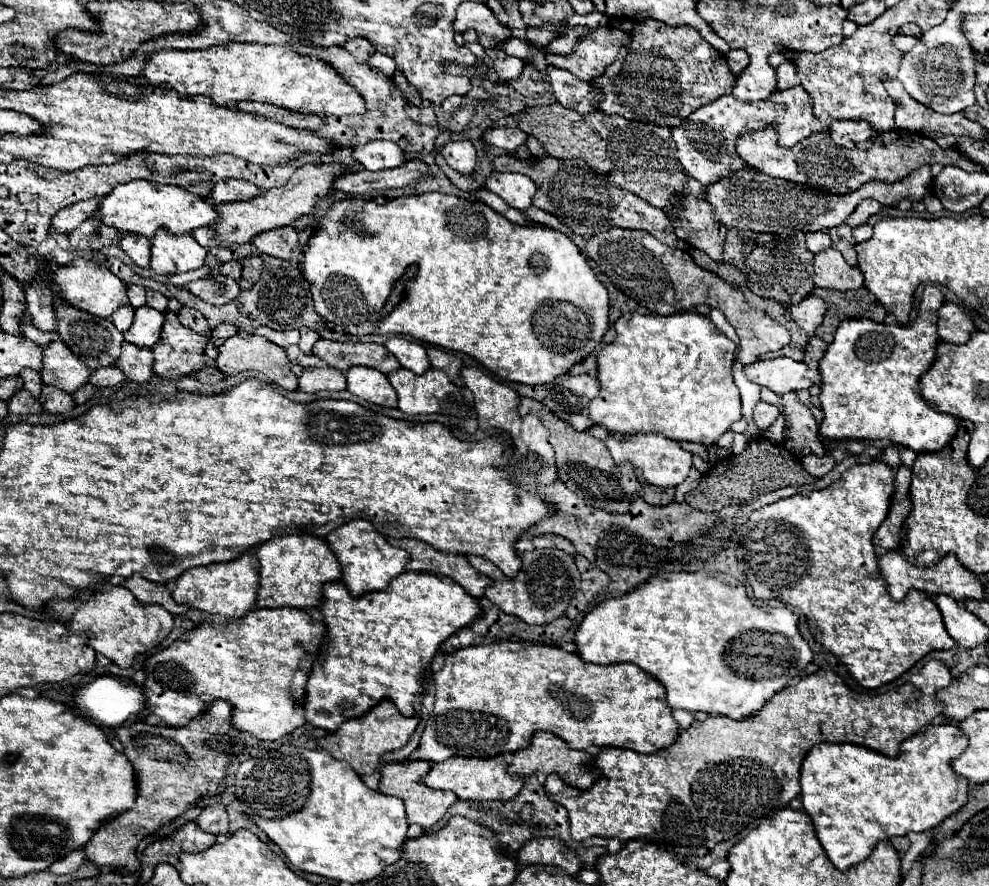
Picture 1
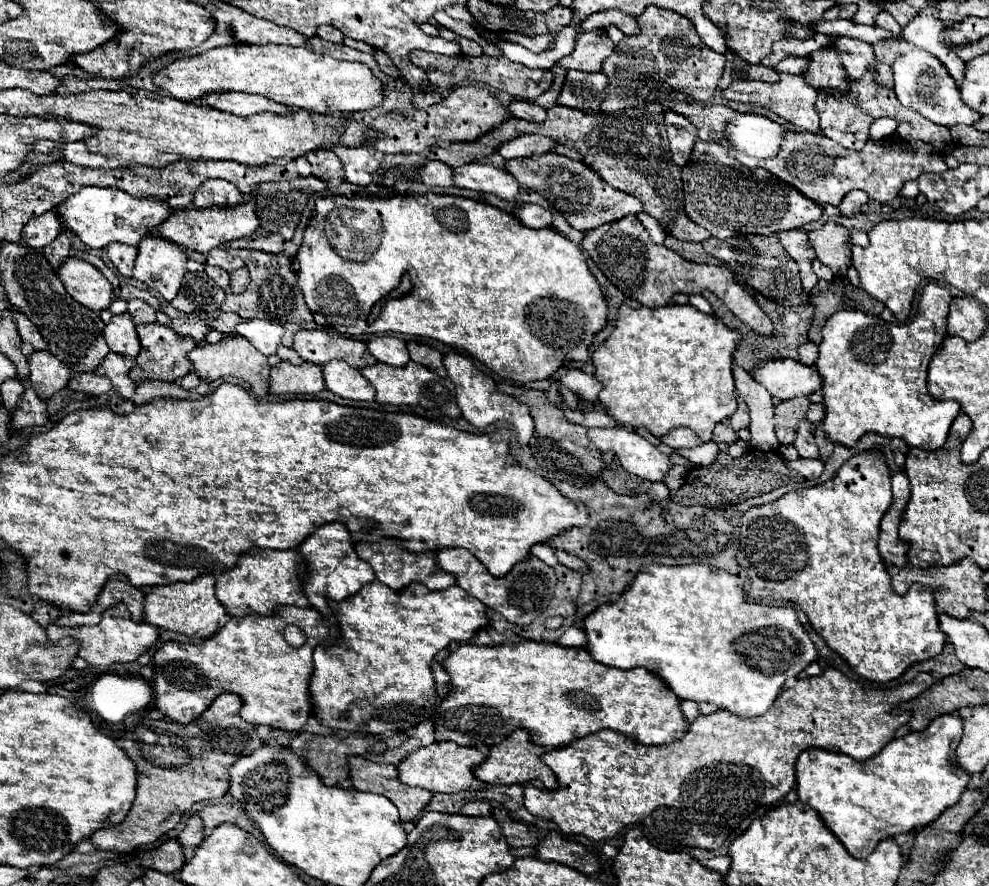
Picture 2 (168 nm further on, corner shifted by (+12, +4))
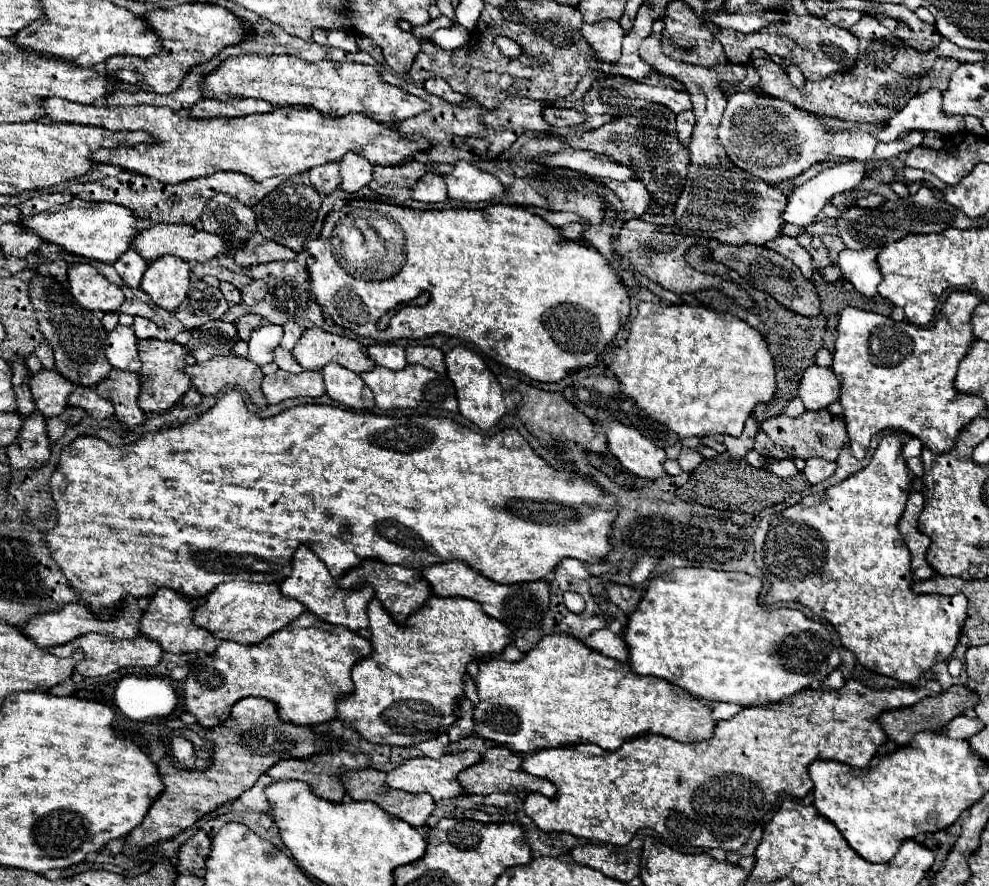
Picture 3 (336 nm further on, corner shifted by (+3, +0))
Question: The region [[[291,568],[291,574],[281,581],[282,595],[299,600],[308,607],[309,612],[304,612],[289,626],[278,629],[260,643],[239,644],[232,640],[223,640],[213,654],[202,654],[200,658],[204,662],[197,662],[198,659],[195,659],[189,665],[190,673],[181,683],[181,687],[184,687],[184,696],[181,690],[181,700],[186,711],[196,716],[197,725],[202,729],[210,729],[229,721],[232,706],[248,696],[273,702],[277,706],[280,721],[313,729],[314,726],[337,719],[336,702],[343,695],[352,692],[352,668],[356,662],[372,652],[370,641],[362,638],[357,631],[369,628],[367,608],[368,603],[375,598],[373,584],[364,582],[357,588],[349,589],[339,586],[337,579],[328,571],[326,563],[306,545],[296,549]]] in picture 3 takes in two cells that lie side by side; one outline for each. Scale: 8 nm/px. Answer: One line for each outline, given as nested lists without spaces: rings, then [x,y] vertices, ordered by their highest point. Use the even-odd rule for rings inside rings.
[[[306,545],[296,549],[291,568],[291,574],[281,581],[282,595],[299,600],[308,607],[309,612],[313,612],[317,618],[333,626],[343,626],[353,632],[369,628],[367,608],[368,603],[375,598],[373,584],[364,582],[357,588],[349,589],[339,586],[337,579],[328,571],[326,563]]]
[[[304,612],[289,626],[278,629],[260,643],[239,644],[232,640],[223,640],[213,654],[202,654],[200,658],[204,662],[197,662],[198,659],[195,659],[189,665],[188,677],[181,683],[181,687],[184,687],[184,696],[181,690],[181,700],[186,711],[196,716],[197,725],[202,729],[210,729],[229,721],[232,706],[248,696],[273,702],[277,706],[280,721],[313,729],[314,726],[337,719],[336,702],[353,689],[352,668],[371,652],[370,641],[357,632],[324,622],[313,612]]]

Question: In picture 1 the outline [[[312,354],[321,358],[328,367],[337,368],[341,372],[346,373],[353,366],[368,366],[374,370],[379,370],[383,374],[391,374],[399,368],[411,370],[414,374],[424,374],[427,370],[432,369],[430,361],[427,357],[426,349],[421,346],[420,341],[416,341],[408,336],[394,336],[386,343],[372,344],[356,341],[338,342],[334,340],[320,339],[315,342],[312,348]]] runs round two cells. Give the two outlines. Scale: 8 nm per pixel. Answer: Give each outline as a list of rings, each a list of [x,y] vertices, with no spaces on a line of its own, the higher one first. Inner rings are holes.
[[[394,336],[384,346],[395,356],[402,368],[411,370],[414,374],[421,375],[432,369],[426,349],[421,346],[420,341],[408,336]]]
[[[320,339],[315,342],[312,354],[321,358],[328,367],[337,368],[343,373],[353,366],[368,366],[386,375],[401,368],[401,364],[387,351],[387,347],[376,343]]]

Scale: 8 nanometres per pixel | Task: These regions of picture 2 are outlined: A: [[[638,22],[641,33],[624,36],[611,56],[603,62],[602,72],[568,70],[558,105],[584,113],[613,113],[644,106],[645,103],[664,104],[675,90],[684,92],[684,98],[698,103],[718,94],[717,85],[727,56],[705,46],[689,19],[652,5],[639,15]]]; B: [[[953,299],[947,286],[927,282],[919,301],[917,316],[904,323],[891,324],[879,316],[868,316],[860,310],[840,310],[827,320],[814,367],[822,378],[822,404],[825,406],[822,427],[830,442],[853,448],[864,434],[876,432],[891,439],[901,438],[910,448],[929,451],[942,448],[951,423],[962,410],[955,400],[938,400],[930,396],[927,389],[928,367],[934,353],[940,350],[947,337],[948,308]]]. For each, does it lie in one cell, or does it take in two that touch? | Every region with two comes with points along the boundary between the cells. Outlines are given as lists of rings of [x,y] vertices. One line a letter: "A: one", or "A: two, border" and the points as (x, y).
A: two, border (602, 71), (607, 79), (607, 85), (606, 96), (599, 106), (600, 110)
B: one

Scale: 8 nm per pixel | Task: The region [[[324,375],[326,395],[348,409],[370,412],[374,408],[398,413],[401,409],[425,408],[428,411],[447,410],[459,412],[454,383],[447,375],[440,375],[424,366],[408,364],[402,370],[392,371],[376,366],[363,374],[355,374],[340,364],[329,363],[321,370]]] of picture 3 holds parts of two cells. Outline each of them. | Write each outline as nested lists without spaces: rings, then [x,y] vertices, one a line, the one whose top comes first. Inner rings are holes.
[[[329,363],[321,370],[324,375],[326,395],[348,409],[370,412],[375,407],[372,389],[349,368]]]
[[[408,364],[402,370],[392,371],[385,366],[376,366],[373,370],[359,374],[362,381],[372,389],[375,407],[378,409],[398,413],[401,409],[425,408],[428,411],[447,410],[459,412],[454,383],[447,375],[440,375],[424,366]]]

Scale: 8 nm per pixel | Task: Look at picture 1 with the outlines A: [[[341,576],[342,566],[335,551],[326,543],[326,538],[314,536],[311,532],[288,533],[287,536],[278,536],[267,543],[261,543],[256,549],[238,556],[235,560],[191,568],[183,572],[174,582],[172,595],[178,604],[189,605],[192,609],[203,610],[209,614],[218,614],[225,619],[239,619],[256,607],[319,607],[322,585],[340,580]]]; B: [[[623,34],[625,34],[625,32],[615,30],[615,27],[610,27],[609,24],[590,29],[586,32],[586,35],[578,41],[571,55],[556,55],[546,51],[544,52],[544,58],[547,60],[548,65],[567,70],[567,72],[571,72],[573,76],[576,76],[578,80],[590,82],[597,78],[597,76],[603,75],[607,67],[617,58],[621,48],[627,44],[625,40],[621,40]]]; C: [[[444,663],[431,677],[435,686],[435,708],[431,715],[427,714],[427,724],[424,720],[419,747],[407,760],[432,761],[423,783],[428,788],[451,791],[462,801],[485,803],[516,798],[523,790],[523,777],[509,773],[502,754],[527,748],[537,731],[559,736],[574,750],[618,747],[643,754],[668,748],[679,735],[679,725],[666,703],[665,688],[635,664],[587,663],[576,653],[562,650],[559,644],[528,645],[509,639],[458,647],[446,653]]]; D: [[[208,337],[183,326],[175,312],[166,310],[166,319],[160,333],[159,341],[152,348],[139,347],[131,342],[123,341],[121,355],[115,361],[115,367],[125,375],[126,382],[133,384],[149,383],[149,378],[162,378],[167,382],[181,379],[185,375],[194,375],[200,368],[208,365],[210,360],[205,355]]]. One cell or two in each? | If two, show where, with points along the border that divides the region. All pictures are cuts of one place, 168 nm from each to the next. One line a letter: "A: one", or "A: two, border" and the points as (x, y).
A: two, border (256, 549), (254, 552), (258, 568), (256, 606)
B: one
C: two, border (501, 755), (497, 754), (487, 757), (453, 756), (443, 761), (432, 762)
D: two, border (152, 348), (152, 371), (155, 377)

